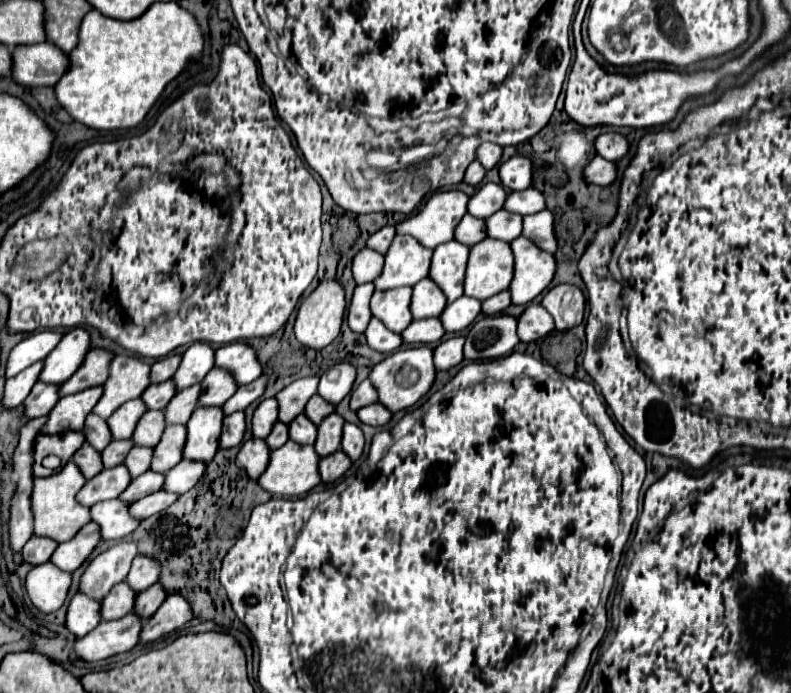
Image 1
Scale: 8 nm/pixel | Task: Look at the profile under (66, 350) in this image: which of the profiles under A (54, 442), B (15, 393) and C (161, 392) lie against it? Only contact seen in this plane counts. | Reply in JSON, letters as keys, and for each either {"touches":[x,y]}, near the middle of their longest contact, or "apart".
{"A":"apart","B":{"touches":[40,370]},"C":"apart"}

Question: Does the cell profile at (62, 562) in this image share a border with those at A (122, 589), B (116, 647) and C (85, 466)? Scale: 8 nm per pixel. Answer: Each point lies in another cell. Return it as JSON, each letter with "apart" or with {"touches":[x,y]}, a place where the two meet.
{"A":"apart","B":"apart","C":"apart"}

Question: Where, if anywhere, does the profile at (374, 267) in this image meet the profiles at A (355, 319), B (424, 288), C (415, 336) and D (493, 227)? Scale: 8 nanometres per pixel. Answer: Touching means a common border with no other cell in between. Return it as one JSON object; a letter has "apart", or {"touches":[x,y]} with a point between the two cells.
{"A":{"touches":[364,282]},"B":"apart","C":"apart","D":"apart"}

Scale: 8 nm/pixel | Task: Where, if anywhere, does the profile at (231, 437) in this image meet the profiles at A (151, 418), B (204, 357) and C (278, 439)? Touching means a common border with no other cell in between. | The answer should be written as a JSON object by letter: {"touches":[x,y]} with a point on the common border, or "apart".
{"A":"apart","B":"apart","C":"apart"}

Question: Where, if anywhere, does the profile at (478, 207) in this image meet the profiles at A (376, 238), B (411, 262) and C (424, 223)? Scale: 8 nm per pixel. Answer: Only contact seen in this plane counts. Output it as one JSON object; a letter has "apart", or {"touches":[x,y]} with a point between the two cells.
{"A":"apart","B":"apart","C":{"touches":[466,205]}}

